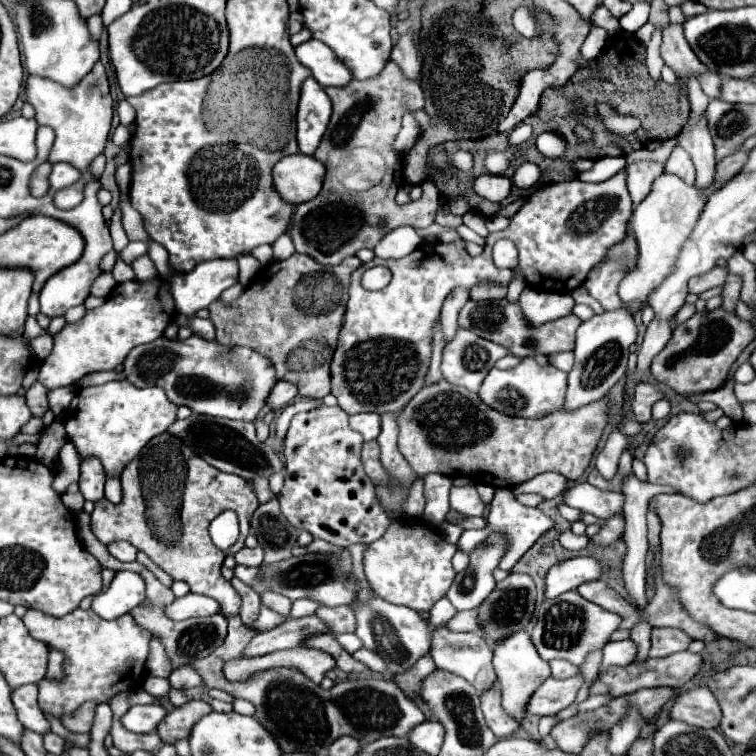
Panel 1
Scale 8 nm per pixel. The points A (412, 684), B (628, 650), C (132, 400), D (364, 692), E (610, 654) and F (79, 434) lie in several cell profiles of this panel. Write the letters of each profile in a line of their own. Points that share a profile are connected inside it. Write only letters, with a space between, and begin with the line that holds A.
A
B E
C F
D

